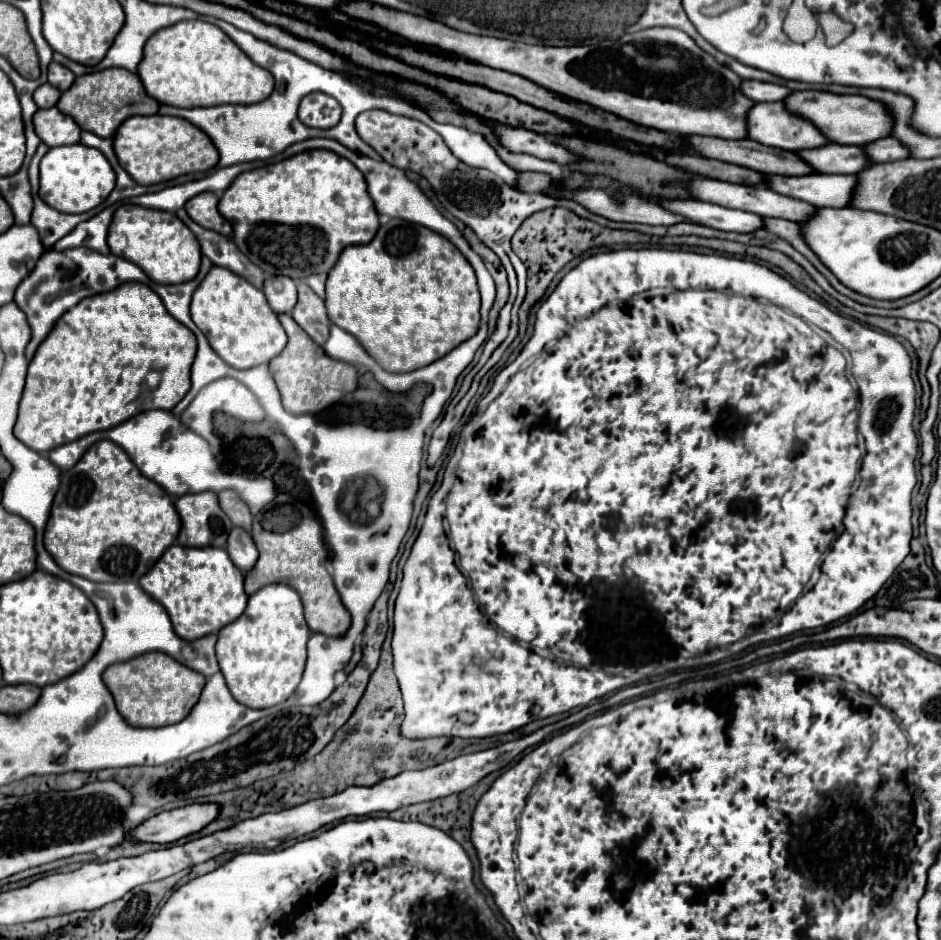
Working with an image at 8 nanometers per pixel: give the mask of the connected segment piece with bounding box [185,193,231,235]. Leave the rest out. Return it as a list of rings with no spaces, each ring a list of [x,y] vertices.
[[[201,193],[185,203],[185,211],[205,229],[213,229],[221,235],[231,235],[231,223],[217,209],[219,197],[215,193]]]

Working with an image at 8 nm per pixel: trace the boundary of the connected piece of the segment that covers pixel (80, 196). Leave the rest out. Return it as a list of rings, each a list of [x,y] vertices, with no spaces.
[[[81,143],[53,147],[39,163],[39,195],[41,199],[45,199],[45,203],[49,203],[49,207],[57,207],[57,211],[85,213],[105,201],[113,187],[115,173],[107,159],[101,155],[101,151],[85,147]]]

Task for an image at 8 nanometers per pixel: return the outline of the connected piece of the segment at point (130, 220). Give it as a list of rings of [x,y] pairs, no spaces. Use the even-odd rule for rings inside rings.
[[[125,203],[117,207],[113,215],[113,223],[109,225],[107,243],[113,255],[123,257],[137,267],[141,267],[147,277],[155,283],[183,283],[197,275],[201,265],[201,249],[195,235],[185,227],[175,213],[145,209],[133,203]]]

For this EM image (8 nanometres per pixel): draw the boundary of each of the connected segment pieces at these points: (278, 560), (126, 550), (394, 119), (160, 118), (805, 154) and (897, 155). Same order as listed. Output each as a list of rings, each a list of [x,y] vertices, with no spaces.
[[[279,493],[253,517],[251,535],[259,549],[259,559],[255,567],[245,573],[245,593],[251,595],[259,591],[259,587],[265,587],[265,583],[285,583],[301,595],[305,621],[311,631],[331,637],[343,635],[351,625],[351,615],[341,603],[333,579],[325,567],[327,549],[319,515],[289,493]]]
[[[97,441],[85,455],[67,471],[61,471],[61,487],[55,495],[51,517],[45,527],[45,549],[55,563],[67,573],[85,577],[89,581],[139,581],[153,563],[177,539],[181,521],[173,505],[173,497],[151,479],[137,471],[129,455],[113,441]]]
[[[367,111],[357,117],[357,133],[361,135],[361,139],[367,145],[371,145],[393,167],[399,167],[405,171],[409,169],[409,171],[423,175],[431,183],[441,205],[453,217],[457,217],[467,227],[471,227],[477,233],[477,237],[489,249],[493,249],[497,253],[497,257],[501,259],[501,263],[507,271],[509,285],[511,285],[511,295],[509,295],[509,301],[505,303],[503,315],[501,315],[501,317],[507,317],[507,325],[509,325],[511,305],[517,295],[517,275],[515,275],[515,269],[507,257],[509,239],[513,237],[513,233],[517,231],[517,227],[521,225],[521,221],[525,217],[529,217],[541,209],[557,207],[557,199],[547,197],[547,195],[539,195],[539,193],[521,193],[501,179],[493,181],[489,171],[473,169],[473,167],[461,163],[433,129],[429,129],[427,125],[423,125],[415,119],[391,115],[387,111]]]
[[[165,115],[129,117],[117,129],[113,149],[119,163],[139,185],[153,185],[185,173],[209,171],[219,159],[217,149],[213,143],[209,143],[209,137],[199,127],[193,127],[193,123],[181,117]]]
[[[829,143],[829,147],[813,147],[813,151],[797,151],[797,155],[807,163],[813,163],[815,173],[857,173],[869,165],[863,147],[837,143]]]
[[[893,137],[877,139],[875,143],[867,143],[863,147],[865,147],[865,151],[869,151],[869,159],[873,159],[873,163],[897,161],[897,159],[905,159],[907,157],[907,149]]]

